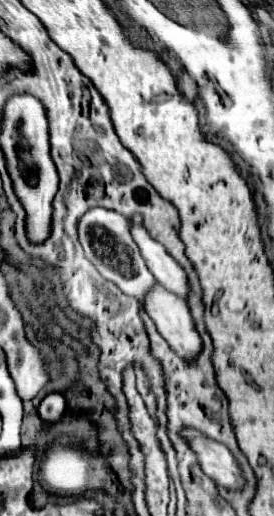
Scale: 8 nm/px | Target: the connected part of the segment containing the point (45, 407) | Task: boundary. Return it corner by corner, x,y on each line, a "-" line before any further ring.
47,394
41,400
37,414
41,420
59,420
59,416
63,416
65,408
67,408
67,400
61,394

